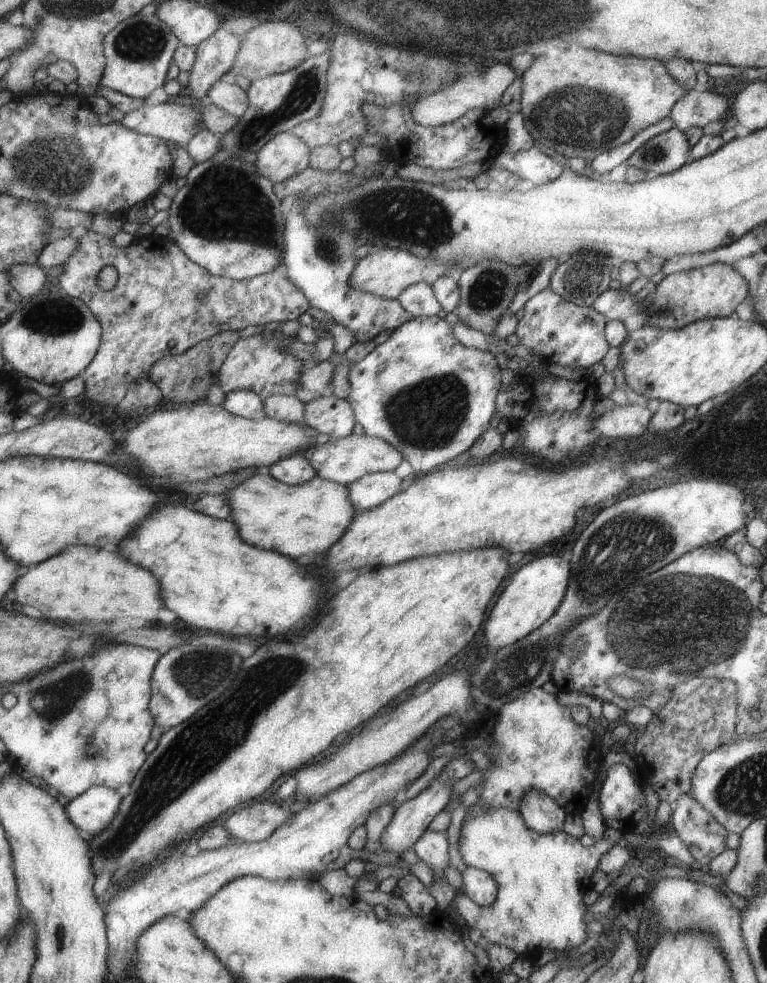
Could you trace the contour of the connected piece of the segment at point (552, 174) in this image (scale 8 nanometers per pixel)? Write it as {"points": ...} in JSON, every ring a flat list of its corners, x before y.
{"points":[[535,144,530,150,514,153,501,151,492,158,492,165,501,166,522,179,528,179,534,185,554,182,566,169,554,158,547,156]]}

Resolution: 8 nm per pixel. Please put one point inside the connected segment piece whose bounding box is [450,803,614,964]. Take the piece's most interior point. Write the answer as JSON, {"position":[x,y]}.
{"position":[542,878]}

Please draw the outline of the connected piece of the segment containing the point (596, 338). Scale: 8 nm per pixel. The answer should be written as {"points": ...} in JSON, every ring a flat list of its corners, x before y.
{"points":[[548,286,532,296,523,308,525,314,518,321,515,334,519,338,519,344,540,354,542,362,588,370,593,364,599,363,611,348,604,334,607,318,593,306,579,307,566,302]]}

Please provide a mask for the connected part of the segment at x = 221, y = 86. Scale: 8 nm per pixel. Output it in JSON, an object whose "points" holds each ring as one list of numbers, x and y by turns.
{"points":[[227,80,214,83,208,92,207,100,214,103,218,108,240,118,248,110,249,98,247,91]]}

